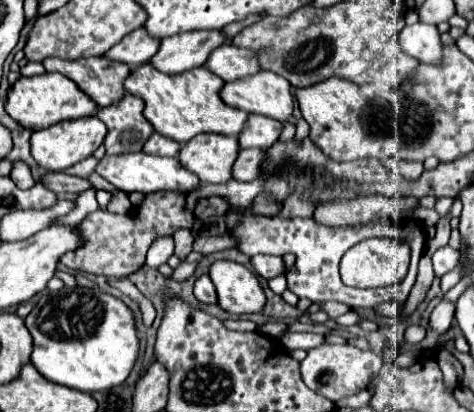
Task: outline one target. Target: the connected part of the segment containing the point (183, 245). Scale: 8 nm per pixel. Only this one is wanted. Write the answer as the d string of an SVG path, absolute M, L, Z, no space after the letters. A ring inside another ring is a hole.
M179 230L175 236L173 236L173 240L175 240L175 256L181 260L181 262L185 262L185 258L187 258L187 254L193 250L193 234L191 232L187 232L187 230Z

